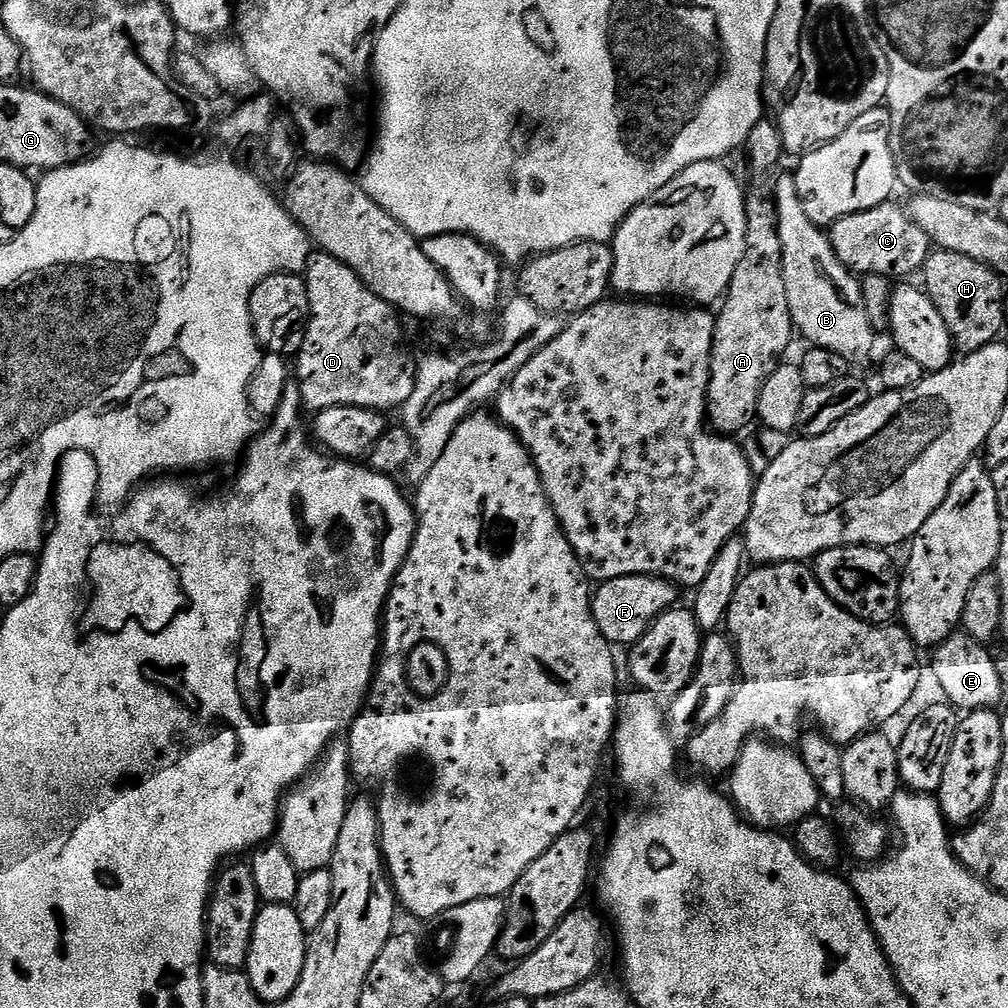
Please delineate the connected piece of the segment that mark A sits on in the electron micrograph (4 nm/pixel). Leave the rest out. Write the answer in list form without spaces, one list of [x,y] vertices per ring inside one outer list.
[[[764,192],[747,193],[744,201],[746,210],[746,250],[742,254],[742,262],[738,262],[738,270],[734,270],[734,278],[730,278],[728,291],[722,297],[720,312],[715,313],[716,329],[712,343],[710,358],[710,382],[708,383],[708,418],[711,431],[729,438],[735,432],[743,433],[751,420],[757,419],[758,394],[762,394],[762,386],[770,374],[779,368],[785,359],[784,351],[792,344],[794,329],[790,302],[786,298],[786,278],[782,274],[782,242],[778,238],[778,218],[776,217],[776,201]]]

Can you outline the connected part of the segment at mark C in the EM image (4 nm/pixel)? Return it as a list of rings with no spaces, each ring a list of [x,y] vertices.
[[[895,202],[879,204],[870,210],[862,210],[849,216],[839,216],[830,226],[828,240],[832,243],[834,254],[840,259],[842,266],[848,268],[849,273],[856,275],[857,272],[857,277],[860,278],[883,276],[892,282],[900,282],[905,278],[912,278],[908,276],[914,275],[915,272],[917,275],[923,269],[928,253],[933,251],[934,248],[932,241],[928,239],[922,228],[912,221],[911,216],[901,205],[899,208]]]

